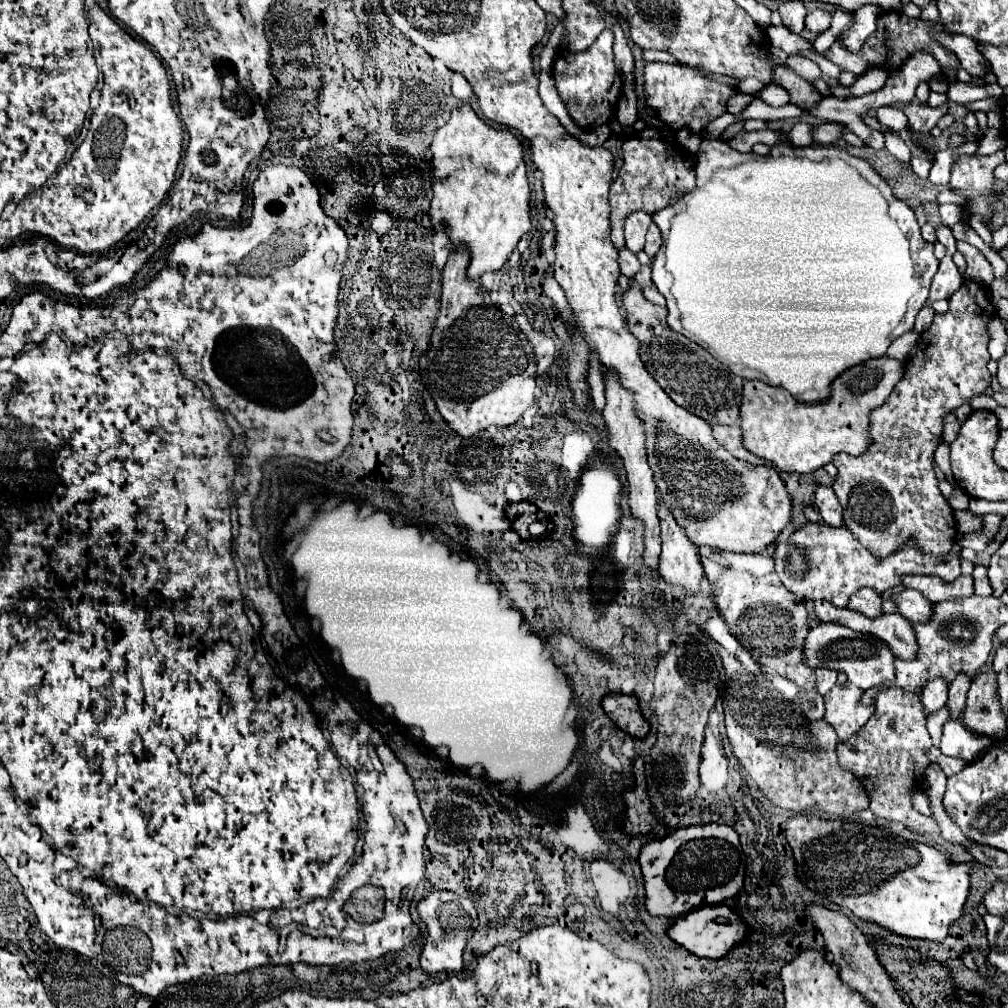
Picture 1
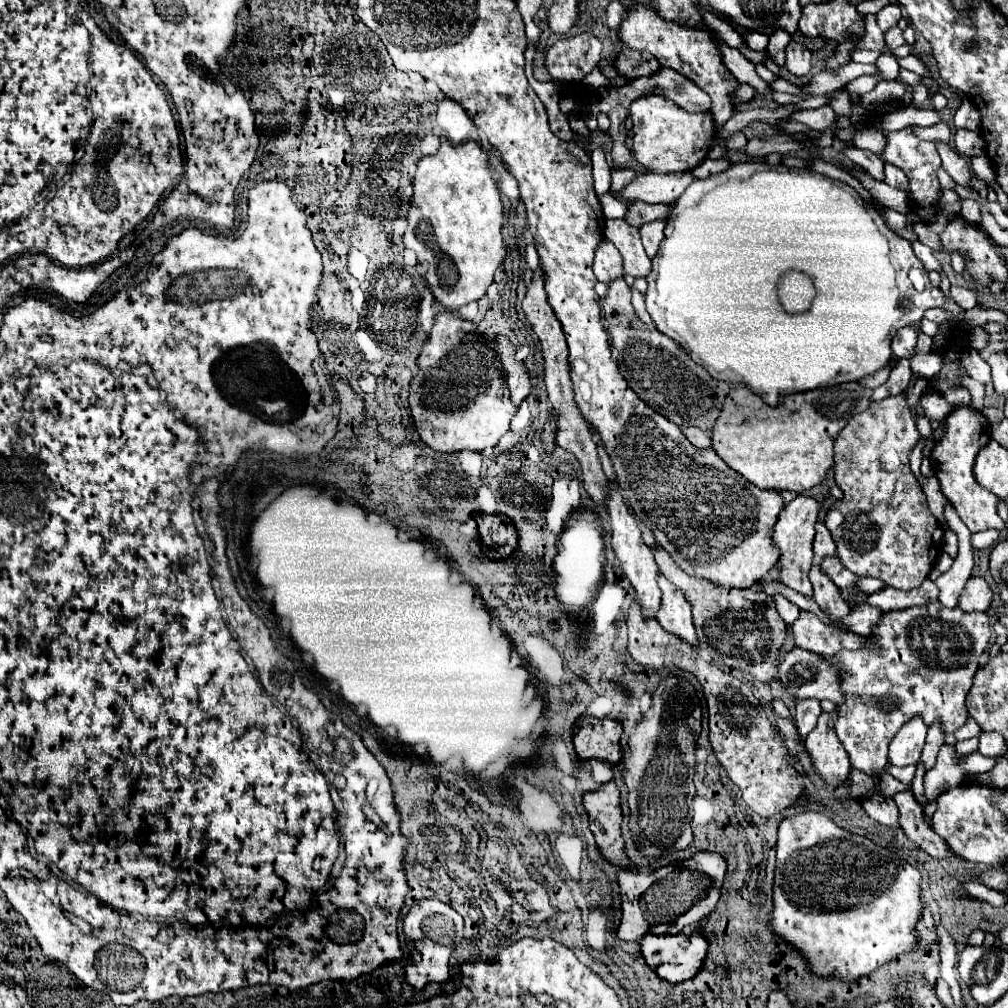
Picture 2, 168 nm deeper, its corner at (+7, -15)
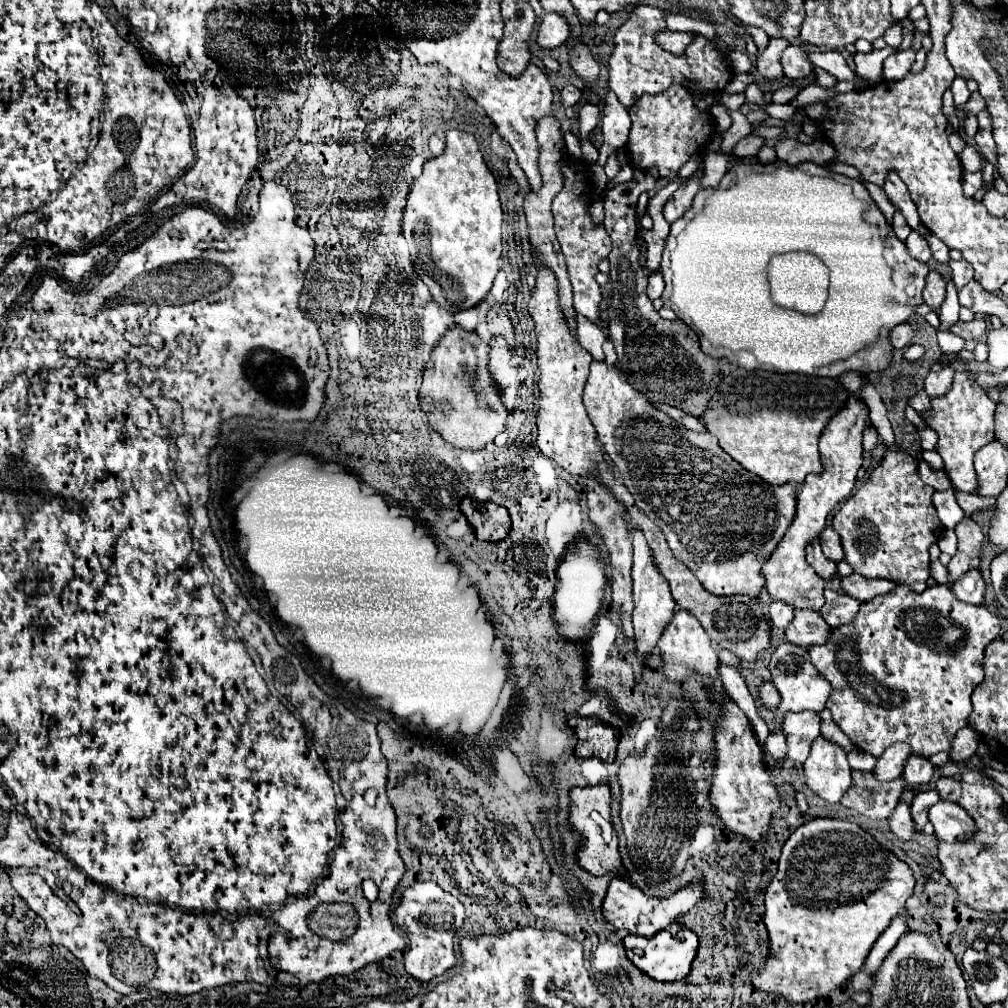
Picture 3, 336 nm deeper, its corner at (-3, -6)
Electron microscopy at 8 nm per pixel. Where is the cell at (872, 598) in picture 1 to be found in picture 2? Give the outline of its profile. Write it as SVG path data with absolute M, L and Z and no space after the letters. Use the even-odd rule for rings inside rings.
M816 561L814 567L810 569L810 583L814 587L814 601L820 605L826 617L832 621L840 621L850 613L850 605L840 597L838 587L820 571L820 563Z

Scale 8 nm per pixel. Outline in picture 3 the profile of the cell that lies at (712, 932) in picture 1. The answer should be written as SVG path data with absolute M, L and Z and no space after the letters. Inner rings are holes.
M662 930L660 934L654 934L652 938L640 938L640 936L624 936L624 948L626 948L626 956L628 960L646 976L650 976L652 980L658 982L676 982L688 976L690 972L690 964L696 956L698 950L698 936L692 930L678 930L676 934L670 934L666 930Z

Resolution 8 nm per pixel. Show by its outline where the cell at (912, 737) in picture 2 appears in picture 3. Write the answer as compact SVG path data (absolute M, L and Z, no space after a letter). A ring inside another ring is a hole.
M894 744L890 746L878 760L876 760L876 766L872 770L872 774L880 780L880 782L890 782L894 778L900 776L902 768L904 768L904 762L910 758L908 754L908 744Z

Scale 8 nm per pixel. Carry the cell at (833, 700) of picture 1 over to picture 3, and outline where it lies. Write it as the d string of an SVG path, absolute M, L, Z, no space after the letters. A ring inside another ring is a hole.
M818 736L804 762L804 778L806 786L826 802L840 802L852 782L846 752Z

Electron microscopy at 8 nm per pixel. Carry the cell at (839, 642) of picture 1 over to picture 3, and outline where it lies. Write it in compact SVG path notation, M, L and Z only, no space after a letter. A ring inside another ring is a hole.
M784 642L784 644L778 644L772 654L770 654L770 660L768 660L768 670L772 674L772 684L776 686L776 690L780 692L780 704L778 704L778 710L776 710L776 716L774 716L774 724L780 728L782 722L784 722L784 714L786 712L804 712L804 710L810 710L810 712L822 712L826 700L828 700L828 694L830 694L830 686L828 682L820 676L820 672L812 666L812 662L808 662L808 652L806 648L800 648L796 644L790 644L790 642Z

